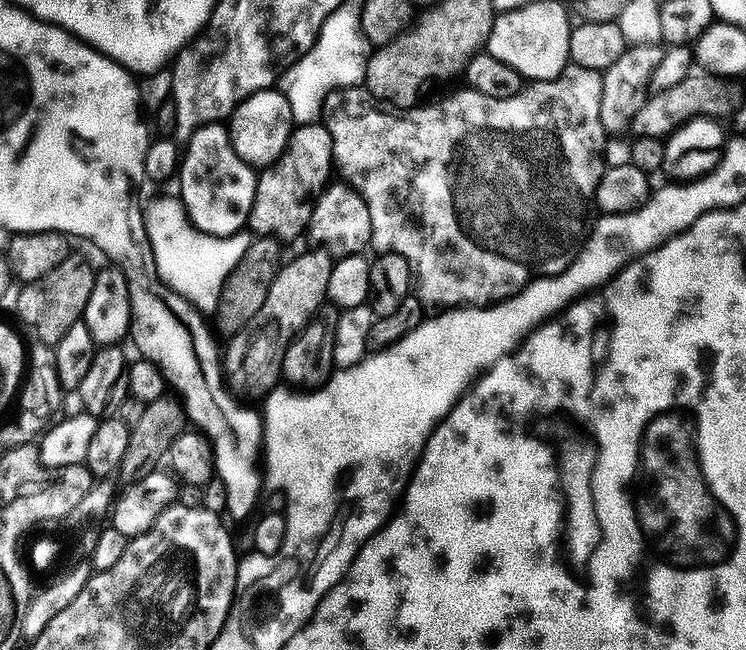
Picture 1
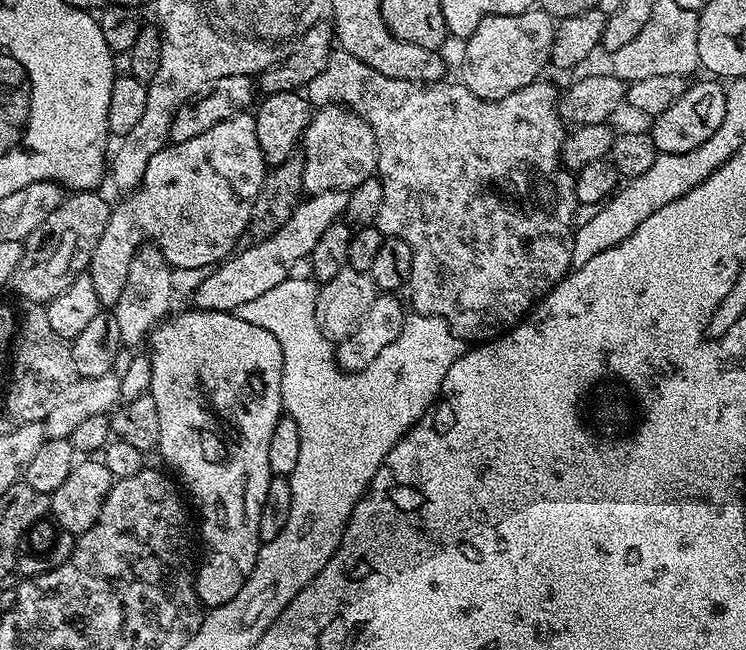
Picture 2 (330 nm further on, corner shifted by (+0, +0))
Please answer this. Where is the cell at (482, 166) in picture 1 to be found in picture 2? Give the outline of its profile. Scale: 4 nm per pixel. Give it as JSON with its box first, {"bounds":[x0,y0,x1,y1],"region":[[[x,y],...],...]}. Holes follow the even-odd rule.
{"bounds":[306,50,580,342],"region":[[[343,50],[333,51],[330,58],[330,66],[326,66],[326,70],[322,70],[322,74],[318,74],[318,78],[314,78],[314,82],[310,82],[306,89],[306,95],[308,100],[317,109],[331,108],[333,106],[339,106],[342,108],[348,108],[354,114],[358,114],[358,118],[362,118],[367,122],[376,135],[376,171],[380,177],[380,185],[382,186],[382,206],[378,210],[374,224],[379,228],[385,236],[393,236],[394,238],[402,238],[402,242],[407,242],[410,245],[410,250],[414,250],[414,266],[412,267],[412,273],[408,279],[406,285],[406,292],[412,295],[412,308],[411,311],[418,316],[437,316],[442,318],[449,326],[450,330],[455,334],[458,339],[465,342],[487,342],[489,340],[495,340],[504,335],[505,332],[516,327],[527,317],[528,313],[552,291],[552,287],[559,284],[565,276],[569,275],[572,268],[572,247],[574,246],[574,238],[576,237],[574,231],[574,225],[577,223],[576,211],[580,200],[576,193],[576,175],[575,171],[569,170],[564,167],[560,155],[562,154],[562,146],[564,145],[564,137],[566,135],[566,121],[560,116],[560,97],[561,93],[556,92],[556,88],[552,84],[547,84],[544,78],[538,78],[533,84],[528,84],[522,90],[518,90],[514,94],[506,94],[506,98],[501,100],[483,100],[473,94],[470,89],[462,82],[456,82],[456,84],[436,84],[437,82],[429,83],[427,86],[416,86],[412,92],[412,100],[384,100],[384,87],[386,87],[386,81],[382,74],[378,74],[378,70],[374,70],[374,66],[366,66],[366,62],[362,62],[358,58],[354,58],[349,52]]]}

